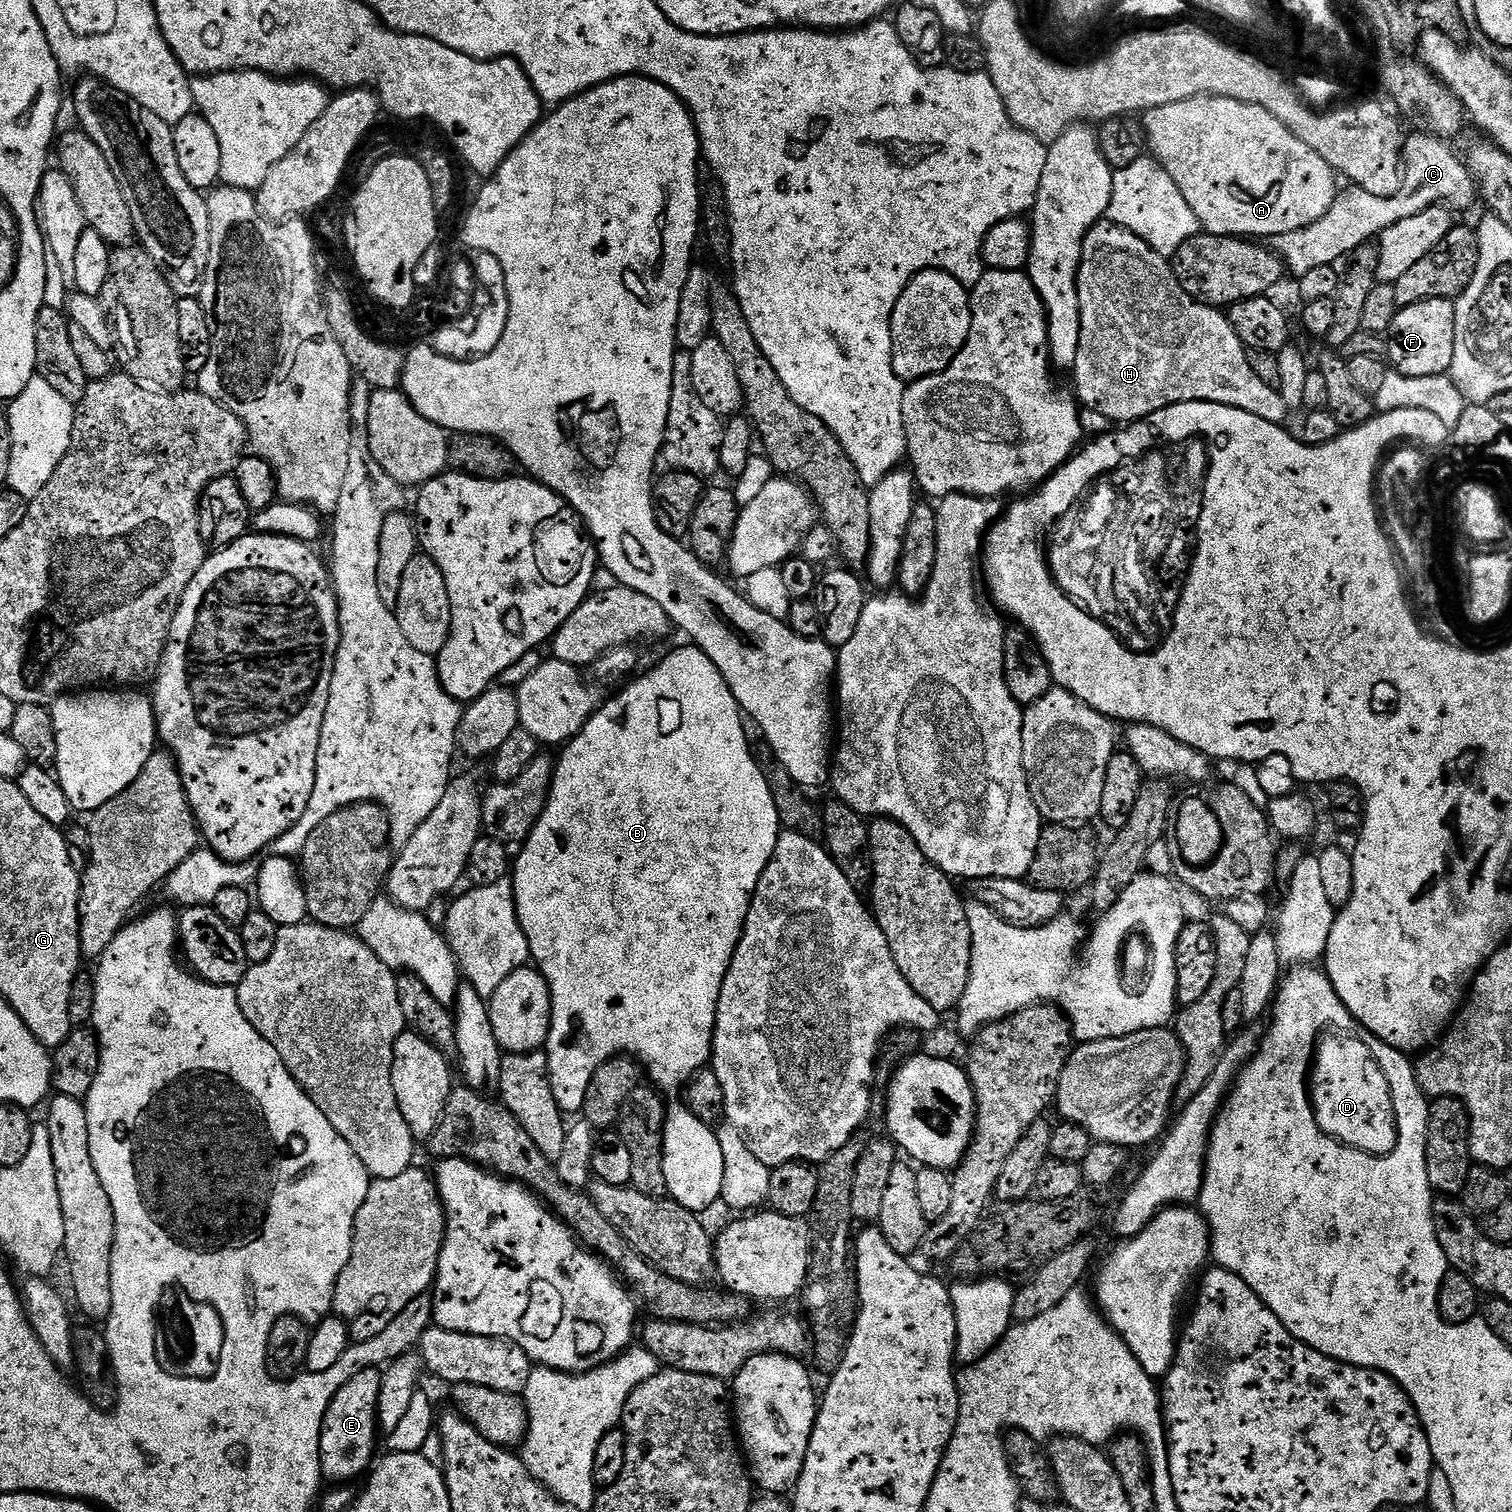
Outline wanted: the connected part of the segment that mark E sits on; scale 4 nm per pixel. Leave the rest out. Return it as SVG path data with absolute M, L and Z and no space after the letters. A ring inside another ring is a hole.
M364 1368L361 1370L361 1372L358 1372L358 1370L353 1371L350 1382L346 1382L346 1386L342 1386L342 1390L338 1390L338 1394L334 1394L334 1398L326 1410L326 1418L322 1422L322 1434L320 1435L320 1470L325 1481L336 1480L332 1482L348 1482L344 1480L356 1480L360 1475L363 1477L365 1473L367 1473L369 1469L373 1467L374 1457L377 1455L376 1436L378 1437L378 1421L376 1419L376 1415L378 1414L378 1396L382 1390L382 1382L380 1381L380 1377L381 1373L379 1371L375 1372L375 1370L372 1368Z

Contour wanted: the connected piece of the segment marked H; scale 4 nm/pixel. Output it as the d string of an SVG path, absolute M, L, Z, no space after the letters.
M1107 218L1090 229L1084 240L1082 262L1076 281L1078 282L1078 306L1082 310L1082 338L1078 342L1078 354L1074 366L1070 369L1070 376L1076 382L1075 397L1085 409L1098 414L1106 414L1106 418L1110 422L1115 422L1120 426L1130 425L1135 420L1144 420L1150 414L1154 414L1166 406L1174 406L1178 402L1214 402L1222 406L1246 410L1246 414L1258 414L1258 418L1278 425L1283 425L1284 419L1290 416L1290 410L1280 391L1266 386L1266 382L1262 382L1262 378L1258 378L1258 374L1254 374L1248 361L1248 349L1244 347L1238 334L1234 334L1234 326L1228 321L1227 315L1221 309L1211 308L1208 304L1200 304L1194 298L1190 298L1186 294L1186 290L1182 290L1169 257L1159 256L1146 242L1142 242L1142 238L1138 238L1130 230L1112 223Z

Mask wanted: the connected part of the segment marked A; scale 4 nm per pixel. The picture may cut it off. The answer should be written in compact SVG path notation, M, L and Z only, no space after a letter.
M1195 96L1182 102L1149 108L1142 123L1146 148L1160 165L1174 178L1174 186L1182 190L1186 206L1194 210L1201 229L1213 236L1241 238L1271 238L1294 230L1302 230L1322 214L1332 209L1338 195L1337 173L1322 162L1306 142L1294 138L1290 130L1274 114L1246 102L1225 96Z

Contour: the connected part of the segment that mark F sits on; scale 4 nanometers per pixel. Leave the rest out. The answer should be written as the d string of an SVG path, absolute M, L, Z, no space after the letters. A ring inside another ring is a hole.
M1434 298L1426 302L1418 302L1414 306L1400 308L1394 322L1388 327L1386 339L1388 343L1387 363L1407 378L1431 378L1434 375L1443 376L1451 373L1452 363L1456 361L1458 343L1458 309L1453 301L1442 298Z

